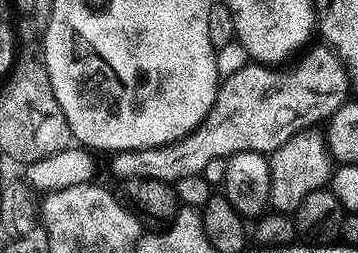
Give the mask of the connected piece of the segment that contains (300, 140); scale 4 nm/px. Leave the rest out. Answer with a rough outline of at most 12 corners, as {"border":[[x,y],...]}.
{"border":[[303,129],[268,157],[270,205],[295,214],[332,180],[328,138]]}

